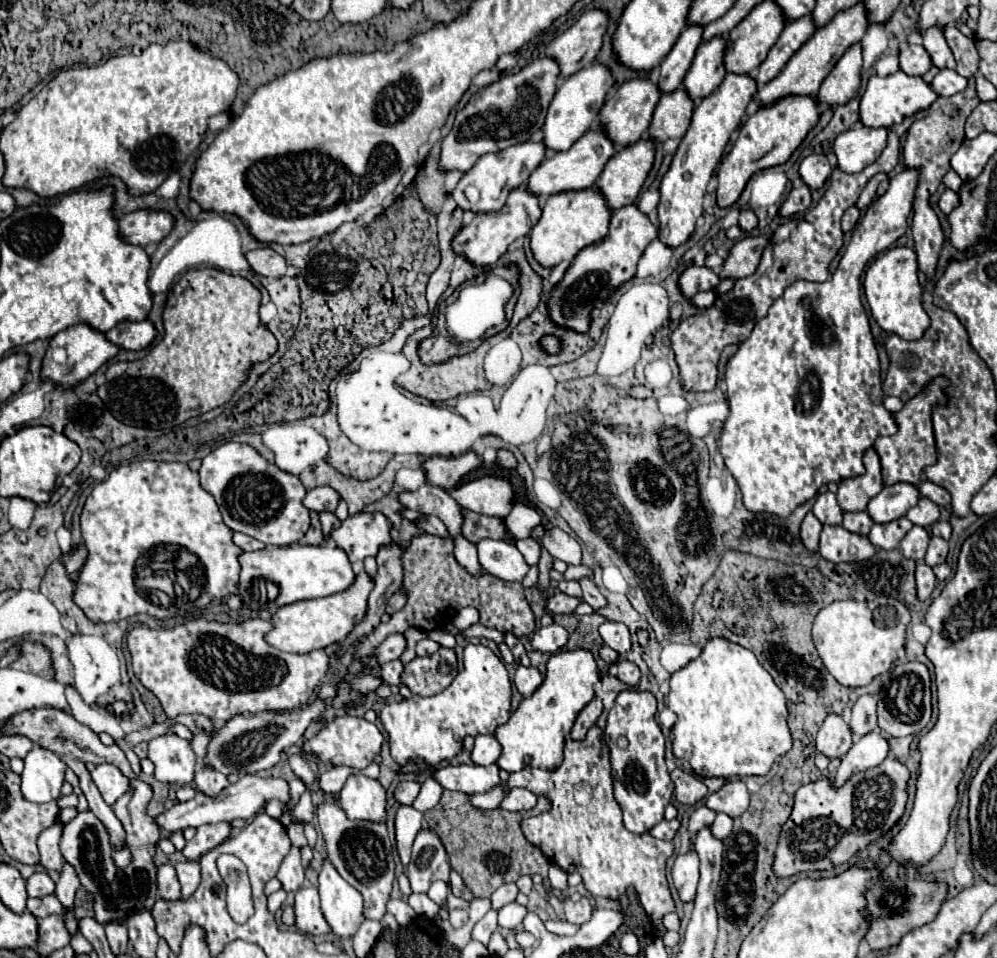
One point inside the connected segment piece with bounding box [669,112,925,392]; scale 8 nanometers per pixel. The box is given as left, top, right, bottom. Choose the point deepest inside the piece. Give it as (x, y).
(698, 341)

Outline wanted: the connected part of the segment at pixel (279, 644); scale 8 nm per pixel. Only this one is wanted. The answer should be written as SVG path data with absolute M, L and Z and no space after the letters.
M361 572L357 574L355 584L347 588L347 592L337 592L325 598L315 598L315 600L301 600L299 604L289 604L279 608L273 616L273 628L265 634L265 640L283 652L295 652L295 654L307 654L317 648L329 648L343 640L351 628L363 620L367 612L367 596L371 592L371 578Z

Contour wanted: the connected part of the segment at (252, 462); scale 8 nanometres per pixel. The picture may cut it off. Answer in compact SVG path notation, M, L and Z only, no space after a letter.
M227 442L203 458L199 468L201 486L215 498L223 514L223 522L263 544L289 546L299 542L309 528L309 510L303 506L305 486L289 472L267 462L249 444Z

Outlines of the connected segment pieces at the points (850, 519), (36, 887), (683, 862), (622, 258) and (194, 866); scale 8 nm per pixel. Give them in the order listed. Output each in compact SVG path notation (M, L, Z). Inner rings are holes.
M863 510L863 512L843 512L843 528L855 532L855 534L869 534L873 526L873 520L869 518L869 514Z
M33 874L27 882L29 896L49 896L55 892L55 882L45 874Z
M689 850L685 854L679 854L675 858L673 864L673 882L675 888L681 896L681 900L693 900L695 898L695 890L697 890L697 882L699 882L699 858L695 850Z
M635 204L615 210L609 220L609 234L603 240L583 248L573 258L563 280L551 290L549 300L547 300L549 320L559 328L587 334L589 322L591 322L591 312L593 312L595 304L609 302L613 296L613 290L617 290L621 284L625 284L627 280L631 280L635 276L637 262L639 262L643 250L655 238L657 238L657 228Z
M191 860L179 862L179 864L175 864L175 872L177 872L179 884L181 884L181 900L187 900L201 882L199 862L191 862Z

